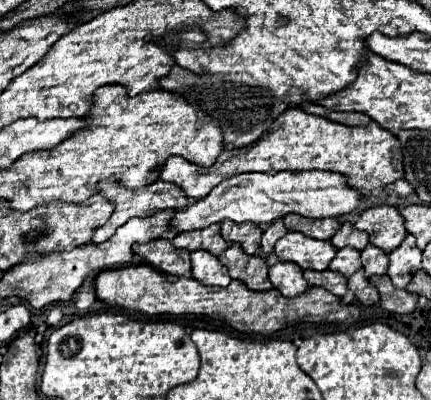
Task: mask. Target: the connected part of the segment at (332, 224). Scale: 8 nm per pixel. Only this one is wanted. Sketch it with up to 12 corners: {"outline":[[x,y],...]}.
{"outline":[[299,214],[283,218],[289,230],[331,240],[341,228],[337,218],[311,220]]}

